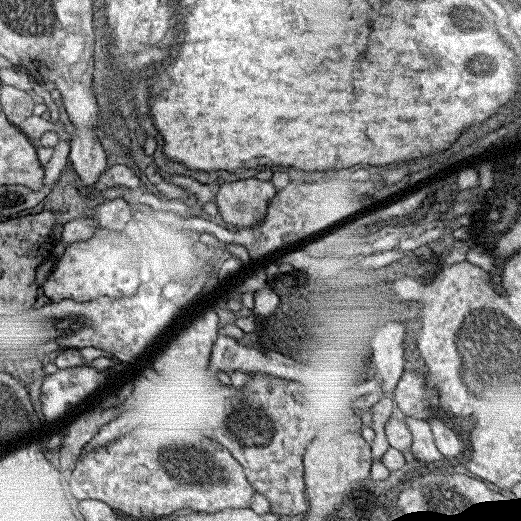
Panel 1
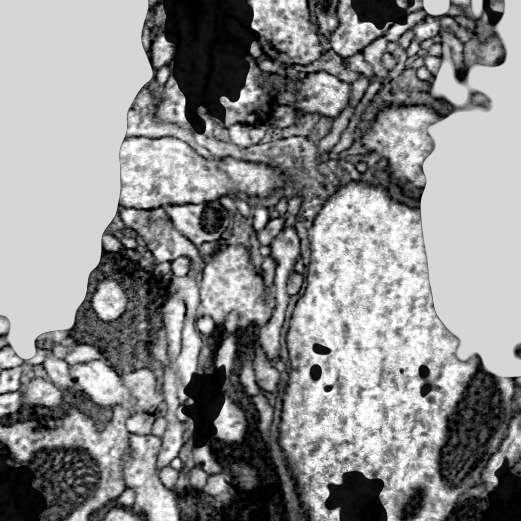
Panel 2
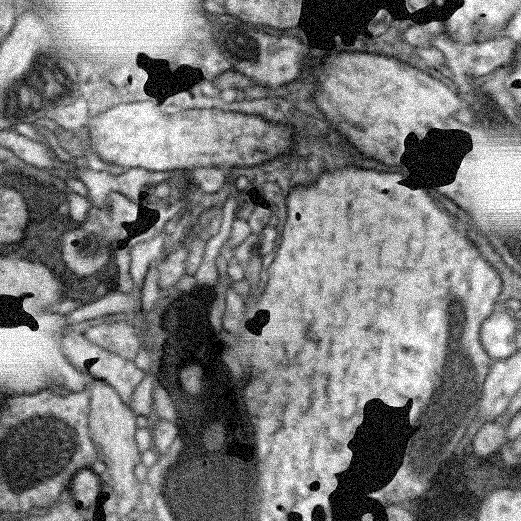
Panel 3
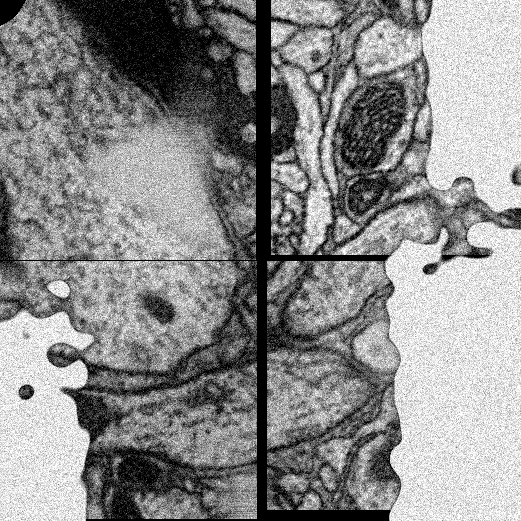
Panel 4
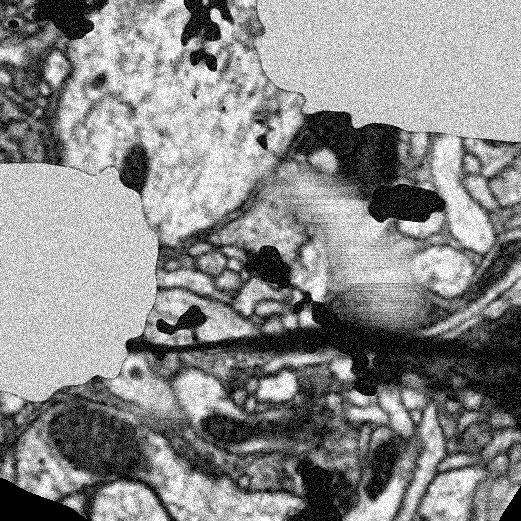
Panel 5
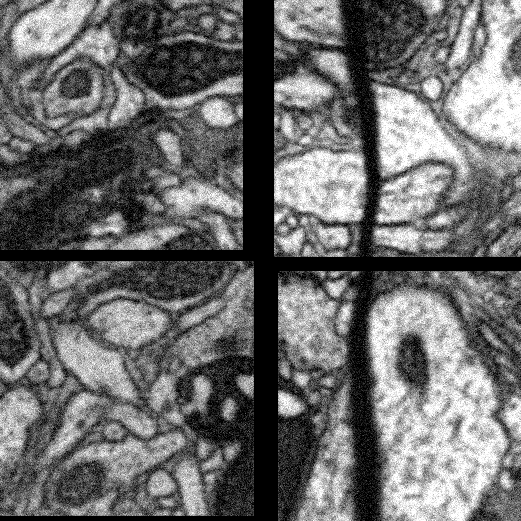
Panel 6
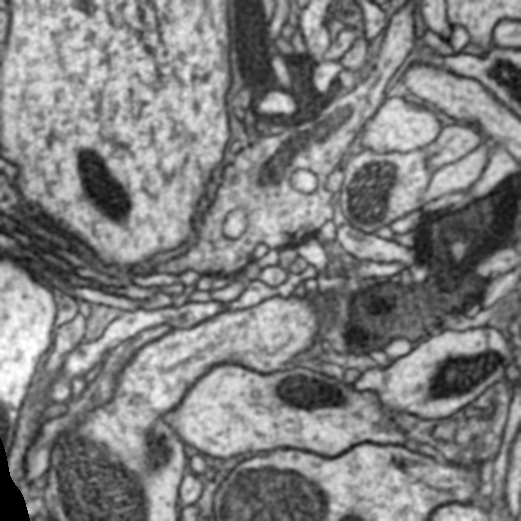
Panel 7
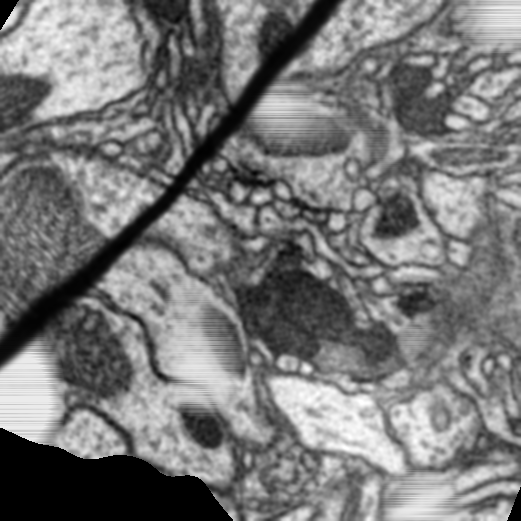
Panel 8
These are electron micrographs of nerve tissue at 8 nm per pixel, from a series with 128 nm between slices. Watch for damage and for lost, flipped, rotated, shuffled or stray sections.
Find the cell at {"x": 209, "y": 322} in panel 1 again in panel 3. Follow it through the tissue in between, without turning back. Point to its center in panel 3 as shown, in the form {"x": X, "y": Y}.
{"x": 135, "y": 135}

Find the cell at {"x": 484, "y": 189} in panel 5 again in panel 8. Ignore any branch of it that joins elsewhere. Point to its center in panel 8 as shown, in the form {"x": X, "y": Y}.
{"x": 478, "y": 110}

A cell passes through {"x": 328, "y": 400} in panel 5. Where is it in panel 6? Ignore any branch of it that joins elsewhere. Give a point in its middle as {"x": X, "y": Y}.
{"x": 131, "y": 101}

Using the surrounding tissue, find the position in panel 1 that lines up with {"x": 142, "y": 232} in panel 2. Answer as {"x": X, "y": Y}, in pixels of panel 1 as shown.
{"x": 237, "y": 303}

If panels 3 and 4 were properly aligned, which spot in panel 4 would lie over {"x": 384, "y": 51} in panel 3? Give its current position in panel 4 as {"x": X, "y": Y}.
{"x": 299, "y": 444}

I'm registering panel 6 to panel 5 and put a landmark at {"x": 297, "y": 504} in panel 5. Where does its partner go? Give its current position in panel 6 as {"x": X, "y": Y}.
{"x": 164, "y": 5}

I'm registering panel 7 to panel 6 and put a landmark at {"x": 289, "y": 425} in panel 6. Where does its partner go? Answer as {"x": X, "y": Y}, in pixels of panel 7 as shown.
{"x": 258, "y": 91}

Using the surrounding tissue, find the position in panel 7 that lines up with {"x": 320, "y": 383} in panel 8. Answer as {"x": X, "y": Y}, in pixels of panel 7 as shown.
{"x": 425, "y": 350}

